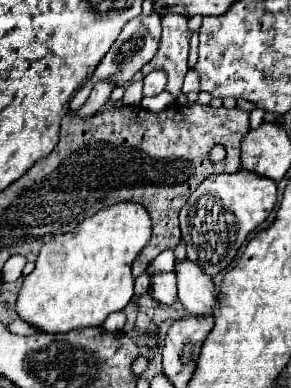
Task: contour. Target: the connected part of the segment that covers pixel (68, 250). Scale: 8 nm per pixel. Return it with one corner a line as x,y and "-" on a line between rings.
135,201
115,203
79,223
75,231
53,237
41,247
33,273
23,277
17,313
47,333
99,327
109,313
121,311
133,297
131,265
151,239
151,217

